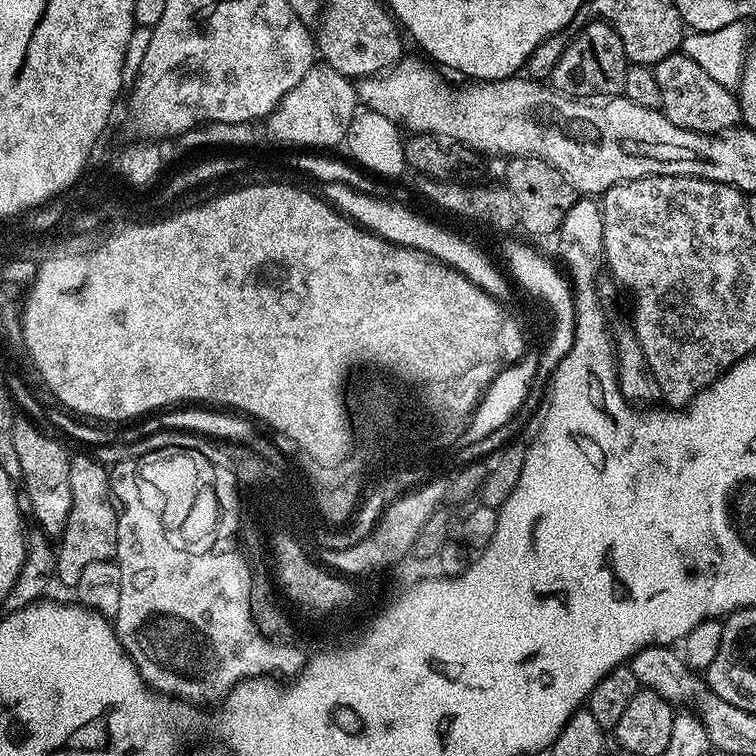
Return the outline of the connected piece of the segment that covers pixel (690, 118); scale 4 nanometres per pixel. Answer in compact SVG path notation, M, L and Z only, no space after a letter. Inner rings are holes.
M683 51L676 52L670 58L654 65L658 90L662 90L660 108L674 126L685 128L698 134L715 136L735 129L741 123L740 102L737 93L722 86L694 62L694 58L685 56Z

